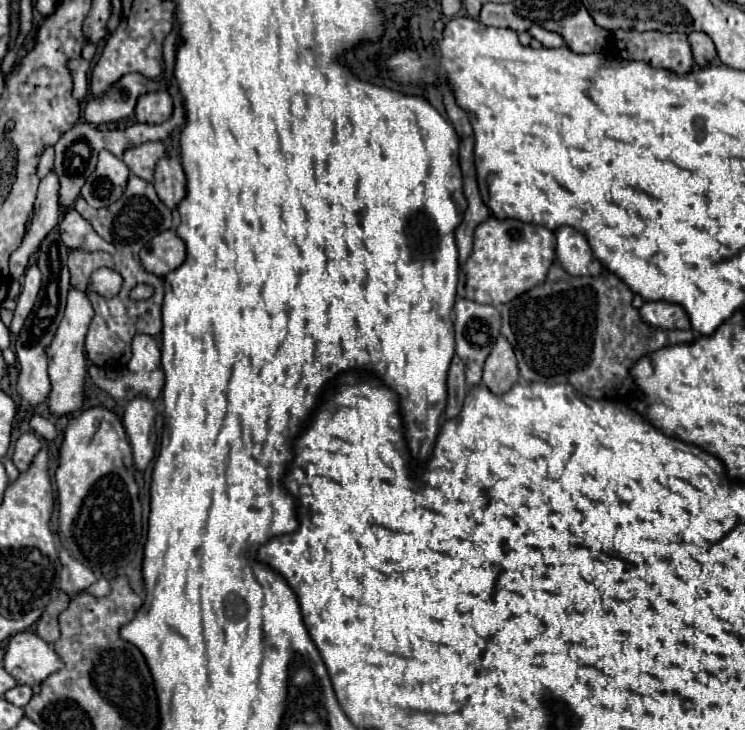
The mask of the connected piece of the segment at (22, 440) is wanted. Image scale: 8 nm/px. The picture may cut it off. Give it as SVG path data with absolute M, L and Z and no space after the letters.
M32 431L22 433L16 441L16 445L14 445L14 455L12 455L14 465L20 471L28 471L28 467L32 465L36 453L40 453L42 447L44 447L44 441L36 433L32 433Z

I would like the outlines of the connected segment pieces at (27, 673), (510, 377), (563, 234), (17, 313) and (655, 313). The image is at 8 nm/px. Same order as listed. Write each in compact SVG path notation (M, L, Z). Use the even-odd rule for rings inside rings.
M22 631L10 637L4 669L18 681L18 685L38 685L62 667L64 663L54 649L36 633Z
M504 335L496 337L496 345L484 363L482 383L496 395L506 393L518 381L518 365L512 345Z
M560 227L556 233L556 259L570 275L600 275L602 263L592 255L584 235L574 227Z
M36 261L26 269L26 279L24 279L24 285L22 285L22 293L18 295L18 305L14 309L14 319L12 319L12 325L10 325L10 331L14 335L20 333L26 317L30 315L32 307L34 307L34 301L38 297L38 291L40 291L40 283L42 283L42 273L36 265Z
M650 301L644 303L640 315L652 329L690 329L690 321L686 311L680 305L666 301Z

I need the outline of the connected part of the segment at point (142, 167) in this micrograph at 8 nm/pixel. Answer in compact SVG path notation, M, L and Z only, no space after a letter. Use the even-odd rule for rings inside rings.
M146 141L146 143L140 143L140 145L128 147L124 151L122 159L134 175L142 177L144 181L152 181L154 165L166 153L168 153L168 147L162 141Z

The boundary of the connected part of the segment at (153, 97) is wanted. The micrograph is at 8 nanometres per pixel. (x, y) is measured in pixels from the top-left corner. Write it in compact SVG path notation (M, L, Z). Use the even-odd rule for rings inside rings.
M168 91L144 93L138 97L138 105L136 105L138 123L158 125L168 121L170 115L172 115L172 97L168 95Z

